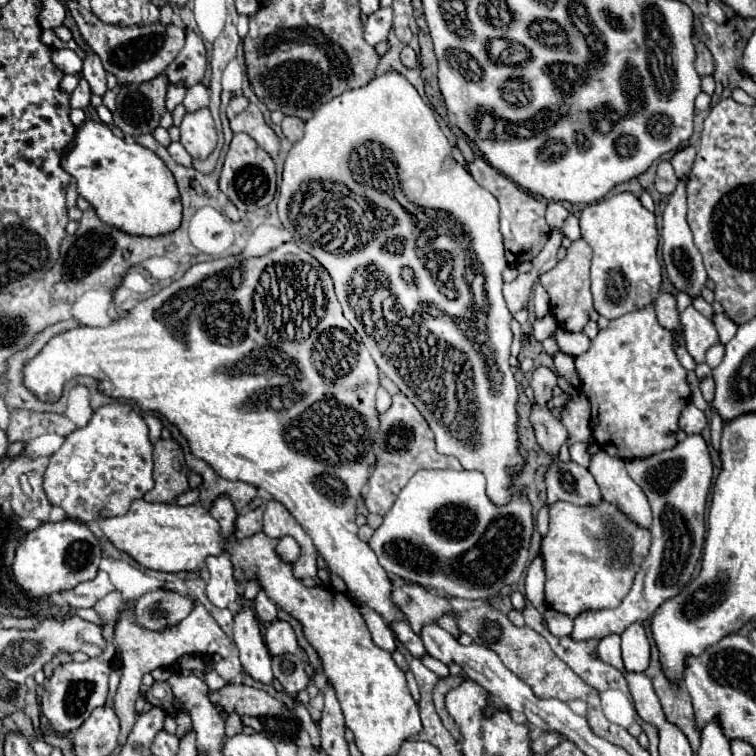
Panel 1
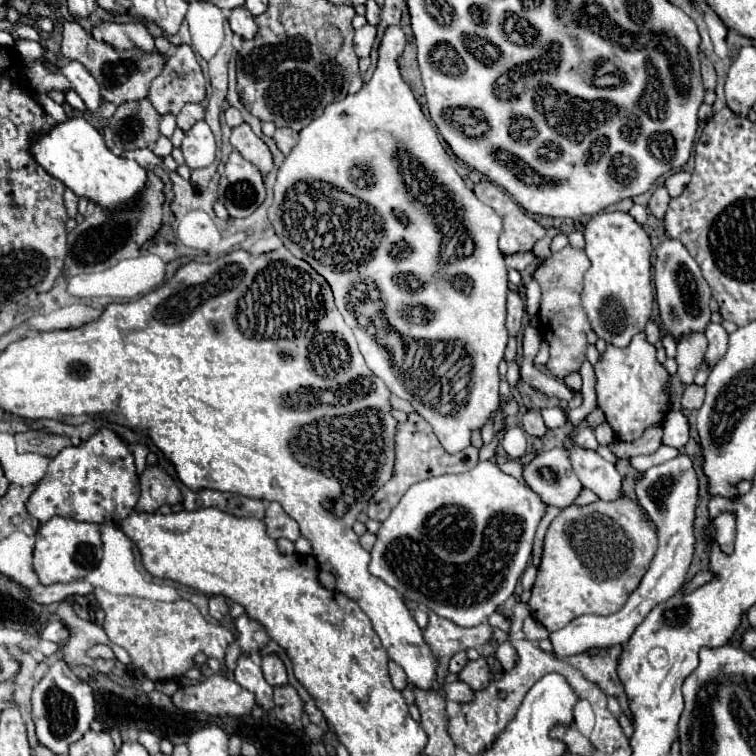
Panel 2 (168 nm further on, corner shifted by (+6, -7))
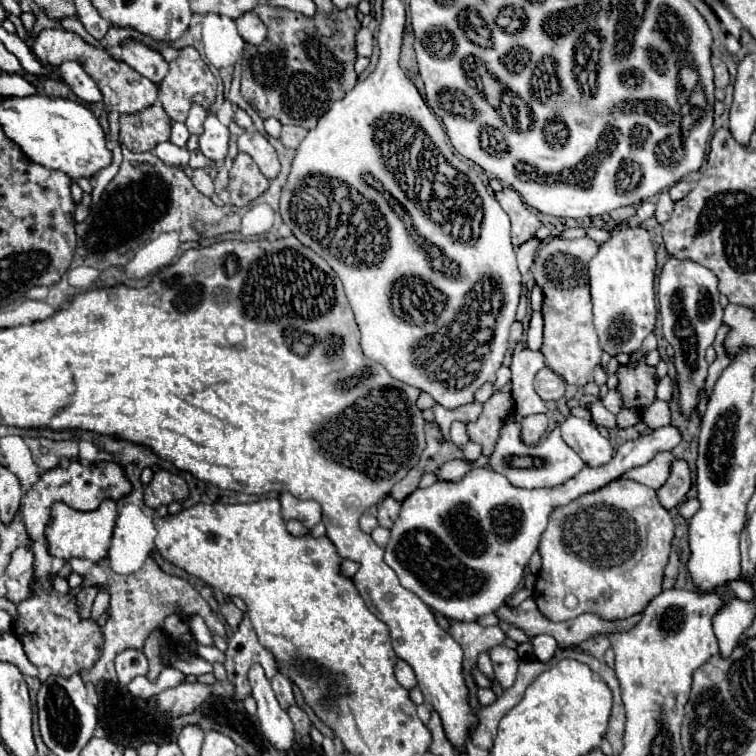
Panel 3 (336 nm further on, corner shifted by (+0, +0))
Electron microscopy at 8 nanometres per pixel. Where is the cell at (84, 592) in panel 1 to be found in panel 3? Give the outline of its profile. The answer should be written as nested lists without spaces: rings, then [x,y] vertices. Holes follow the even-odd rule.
[[[25,572],[19,578],[7,580],[7,590],[9,590],[7,592],[7,598],[11,602],[21,602],[25,598],[31,598],[33,596],[31,584],[35,584],[35,574],[33,572]]]

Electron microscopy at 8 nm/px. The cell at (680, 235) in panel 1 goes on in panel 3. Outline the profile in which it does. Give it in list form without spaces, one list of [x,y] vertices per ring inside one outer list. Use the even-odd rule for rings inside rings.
[[[669,256],[659,276],[657,300],[659,300],[663,336],[675,350],[673,362],[679,376],[677,378],[679,406],[683,414],[689,414],[699,402],[699,390],[705,386],[707,378],[705,350],[713,344],[715,334],[723,324],[723,308],[719,304],[717,276],[709,268],[693,260],[679,260]]]

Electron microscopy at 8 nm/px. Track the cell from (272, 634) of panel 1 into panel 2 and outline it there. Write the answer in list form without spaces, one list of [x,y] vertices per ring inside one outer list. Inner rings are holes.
[[[265,655],[265,657],[263,657],[263,663],[261,663],[261,669],[263,669],[265,681],[267,681],[271,687],[281,687],[281,685],[287,683],[285,665],[283,665],[283,661],[281,661],[277,655]]]

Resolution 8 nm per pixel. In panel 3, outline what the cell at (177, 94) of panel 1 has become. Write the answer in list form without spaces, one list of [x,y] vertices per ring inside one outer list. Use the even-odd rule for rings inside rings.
[[[173,122],[173,132],[171,132],[171,142],[173,142],[175,146],[185,146],[187,138],[189,138],[189,130],[187,130],[187,126],[185,126],[183,122]]]

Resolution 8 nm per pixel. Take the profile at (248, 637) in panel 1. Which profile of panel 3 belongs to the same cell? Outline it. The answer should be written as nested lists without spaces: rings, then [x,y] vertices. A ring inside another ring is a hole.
[[[253,664],[249,670],[249,684],[253,690],[253,698],[257,702],[257,718],[261,722],[263,736],[275,746],[275,748],[291,748],[295,740],[293,722],[289,720],[289,714],[279,706],[275,692],[261,668],[261,664]]]

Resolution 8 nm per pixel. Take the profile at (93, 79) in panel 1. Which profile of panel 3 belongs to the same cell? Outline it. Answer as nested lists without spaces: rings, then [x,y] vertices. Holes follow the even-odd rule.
[[[63,62],[59,68],[59,74],[63,76],[63,80],[69,84],[69,88],[77,94],[77,98],[81,98],[83,102],[89,104],[97,104],[103,100],[103,94],[99,92],[97,84],[93,82],[93,78],[83,70],[81,64],[77,62]]]

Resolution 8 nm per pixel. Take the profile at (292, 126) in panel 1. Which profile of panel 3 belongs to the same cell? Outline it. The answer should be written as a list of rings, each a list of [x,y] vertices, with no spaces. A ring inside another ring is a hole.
[[[283,126],[279,140],[287,148],[297,148],[305,136],[307,136],[307,130],[301,126]]]

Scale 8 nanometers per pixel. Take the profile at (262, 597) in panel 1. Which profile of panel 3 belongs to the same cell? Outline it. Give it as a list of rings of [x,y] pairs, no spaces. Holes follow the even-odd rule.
[[[243,616],[239,628],[231,634],[227,640],[227,652],[225,652],[225,670],[227,678],[235,684],[235,700],[243,700],[251,694],[249,682],[247,682],[247,670],[251,664],[259,662],[265,668],[267,678],[273,678],[277,672],[277,662],[271,650],[259,644],[257,634],[249,622],[249,616]]]

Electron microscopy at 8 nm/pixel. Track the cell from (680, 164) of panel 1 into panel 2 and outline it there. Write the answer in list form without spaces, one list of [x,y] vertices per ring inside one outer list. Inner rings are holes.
[[[679,171],[679,173],[673,173],[671,177],[667,177],[667,179],[665,179],[665,187],[667,187],[669,195],[671,195],[671,197],[681,195],[681,193],[683,193],[683,189],[687,187],[689,179],[691,179],[691,175],[689,175],[689,173],[685,173],[685,171]]]

